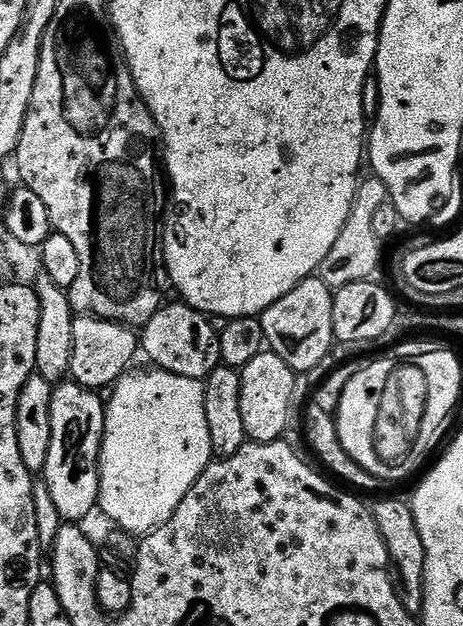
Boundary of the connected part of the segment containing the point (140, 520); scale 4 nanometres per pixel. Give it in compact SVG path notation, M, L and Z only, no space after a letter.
M148 369L149 371L141 371L138 375L134 373L126 373L117 380L112 388L111 394L107 399L107 410L105 412L105 441L101 445L101 498L99 500L100 514L105 514L113 525L136 537L144 537L156 527L163 526L170 517L175 513L175 509L183 501L183 497L187 497L187 493L191 489L191 485L195 485L195 481L205 472L211 460L214 458L211 449L211 433L207 433L207 413L203 413L203 393L205 392L205 384L200 379L192 379L191 377L179 377L170 371L160 369Z

